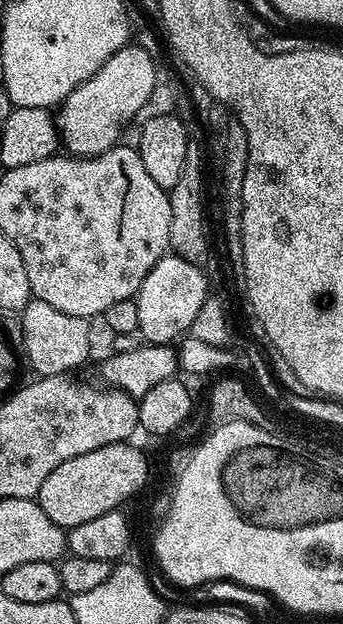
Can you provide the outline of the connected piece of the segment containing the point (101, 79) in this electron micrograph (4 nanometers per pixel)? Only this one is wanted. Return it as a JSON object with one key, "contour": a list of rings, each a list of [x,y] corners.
{"contour":[[[131,42],[122,48],[92,78],[88,78],[68,98],[62,101],[56,112],[56,128],[60,133],[60,144],[72,156],[99,156],[115,147],[126,128],[126,123],[145,109],[145,102],[152,94],[160,76],[154,69],[154,60],[146,48],[137,48]]]}

